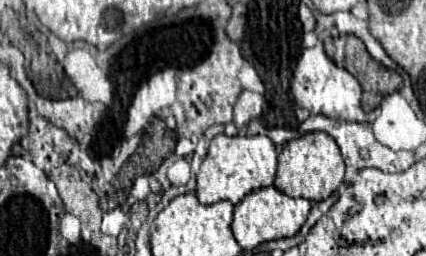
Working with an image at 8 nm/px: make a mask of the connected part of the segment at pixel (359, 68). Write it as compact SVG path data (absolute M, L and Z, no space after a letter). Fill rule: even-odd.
M349 36L345 48L345 68L353 72L362 86L362 108L370 112L380 105L382 99L403 86L401 76L394 70L387 69L381 63L375 62L367 48L359 38Z

